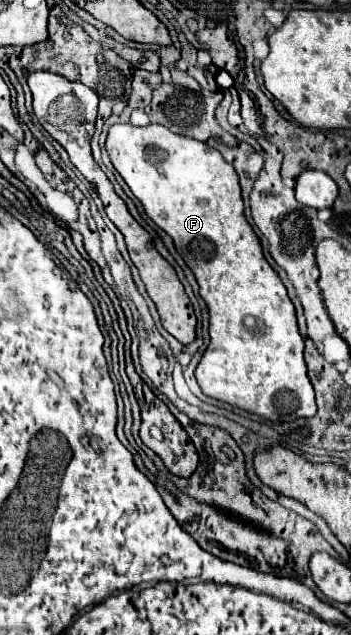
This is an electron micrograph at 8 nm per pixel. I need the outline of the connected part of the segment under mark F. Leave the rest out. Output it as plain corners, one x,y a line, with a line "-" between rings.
112,125
106,139
106,151
114,169
142,203
146,215
174,239
176,251
192,269
200,285
200,297
208,305
210,345
196,367
196,381
202,393
268,421
312,417
316,413
316,401
312,383
306,375
304,339
298,333
294,305
288,299
284,283
264,259
262,245
244,217
240,183
234,167
224,161
220,151
202,141
176,135
164,125

